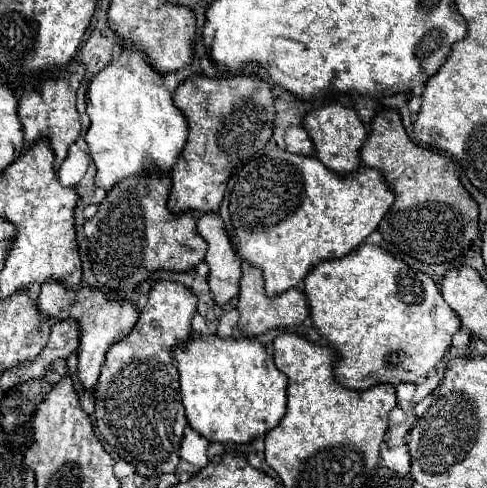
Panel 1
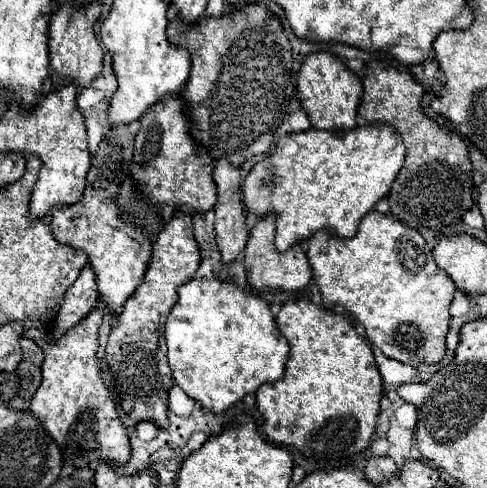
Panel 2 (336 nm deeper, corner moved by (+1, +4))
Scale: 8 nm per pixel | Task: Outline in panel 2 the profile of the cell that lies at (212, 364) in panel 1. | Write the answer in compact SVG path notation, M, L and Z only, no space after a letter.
M190 280L178 288L178 302L166 320L168 364L176 384L202 408L224 414L262 384L278 382L288 360L286 338L276 328L270 306L230 282Z

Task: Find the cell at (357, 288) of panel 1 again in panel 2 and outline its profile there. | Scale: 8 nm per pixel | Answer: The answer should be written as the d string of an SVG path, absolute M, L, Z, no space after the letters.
M372 210L362 218L356 236L350 240L316 232L308 240L306 256L320 286L322 306L342 306L366 328L366 338L388 358L414 368L444 358L448 308L456 286L436 266L420 232Z

